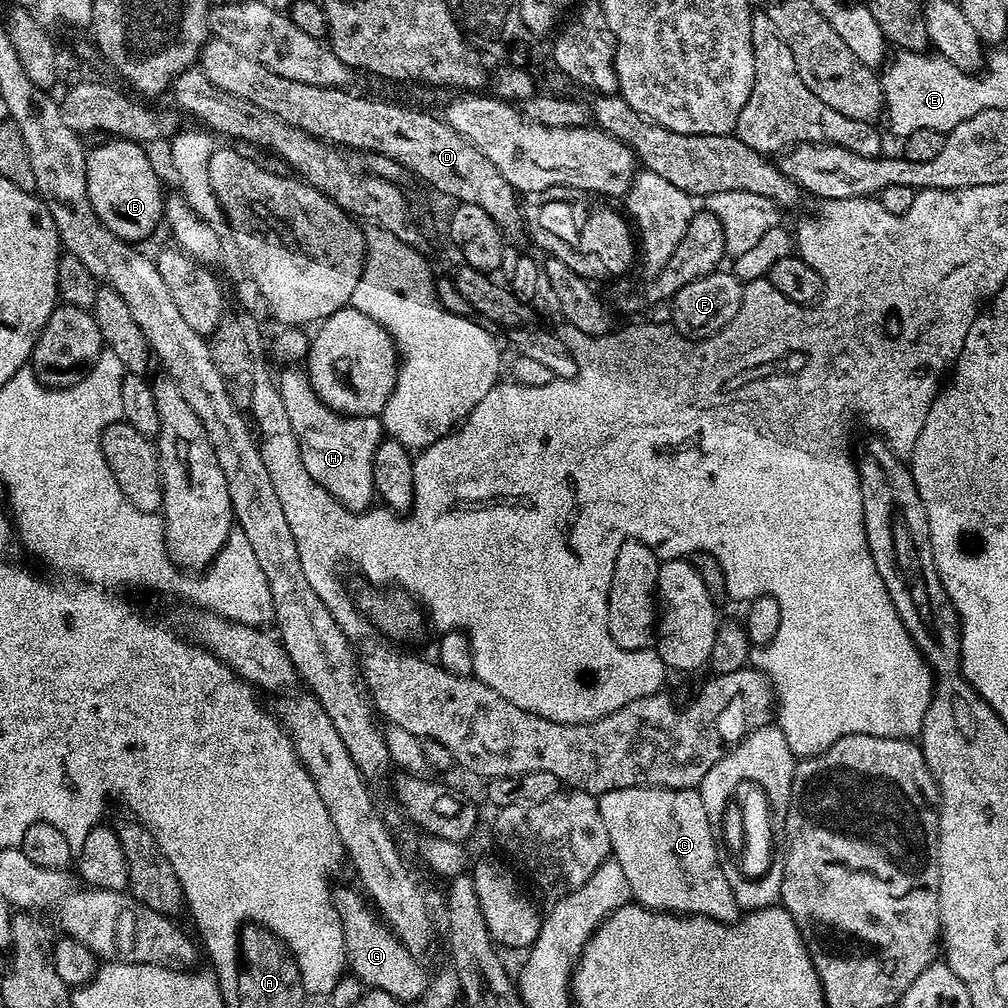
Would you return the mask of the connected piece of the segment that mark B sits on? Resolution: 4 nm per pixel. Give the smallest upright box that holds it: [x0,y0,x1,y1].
[86,138,166,242]

